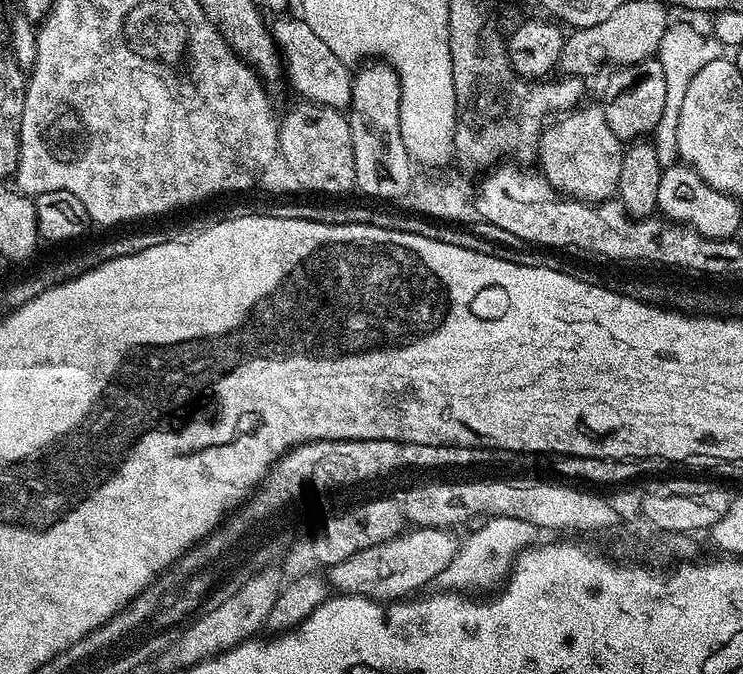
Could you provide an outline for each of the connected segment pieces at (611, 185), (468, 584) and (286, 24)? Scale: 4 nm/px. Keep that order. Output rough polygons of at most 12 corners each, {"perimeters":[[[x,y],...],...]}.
{"perimeters":[[[599,103],[540,133],[542,174],[574,200],[617,195],[625,145]],[[490,516],[468,532],[441,589],[488,594],[508,579],[538,530]],[[303,18],[270,27],[305,101],[347,109],[349,65]]]}

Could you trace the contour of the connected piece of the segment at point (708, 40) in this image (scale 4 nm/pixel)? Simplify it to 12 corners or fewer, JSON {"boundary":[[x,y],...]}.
{"boundary":[[673,23],[656,56],[666,105],[652,133],[660,165],[677,163],[678,121],[690,82],[721,59],[716,37]]}

